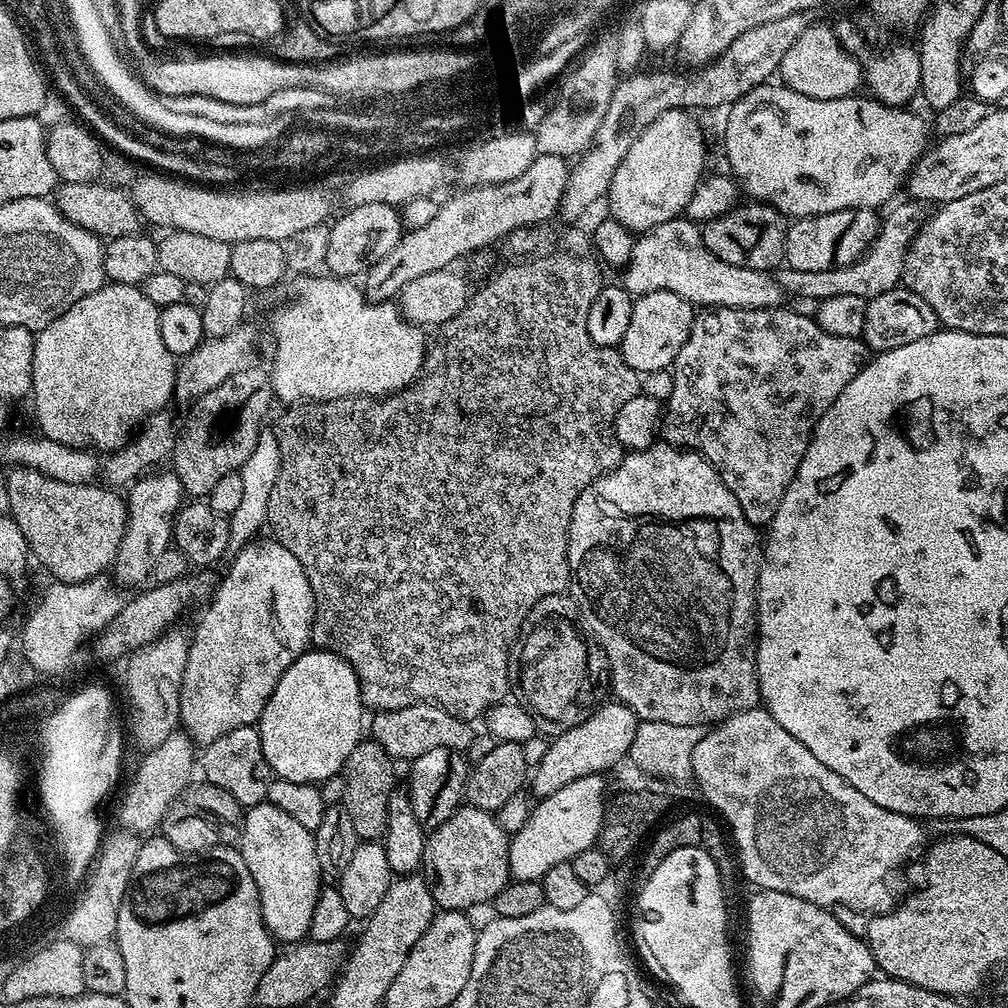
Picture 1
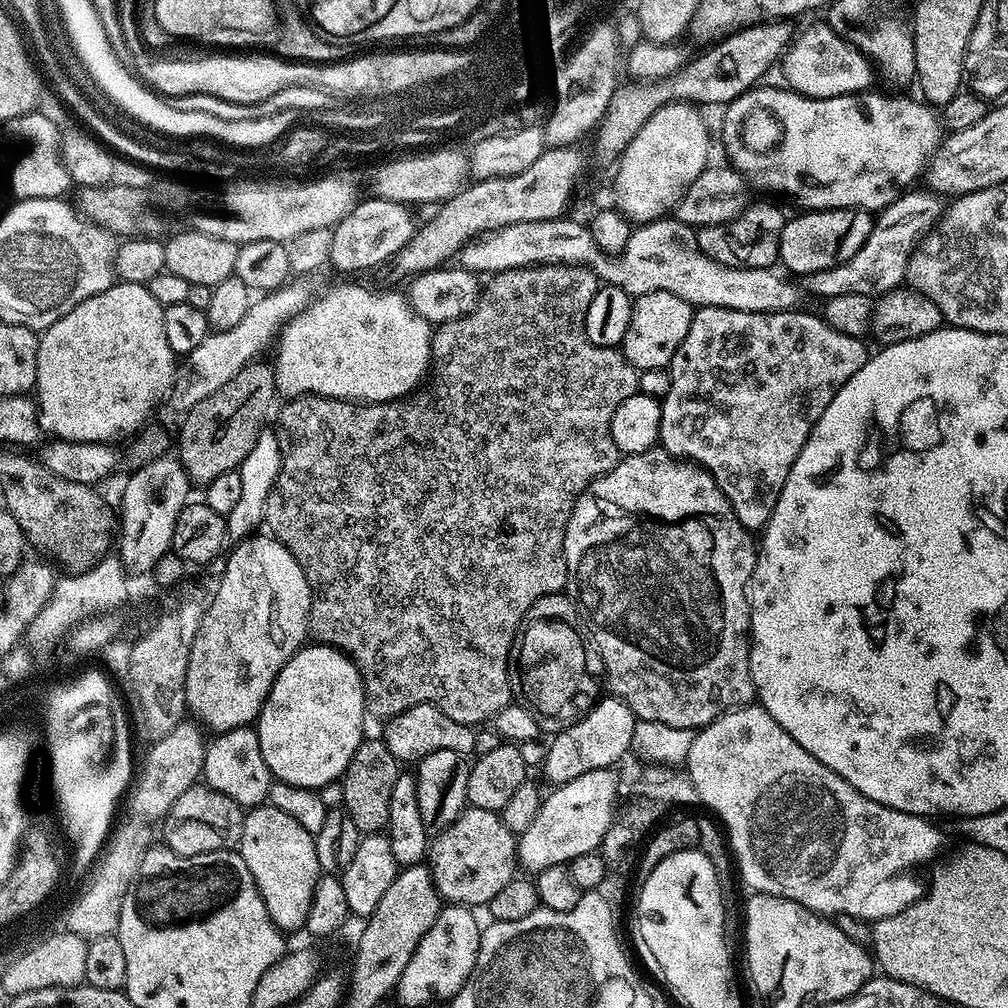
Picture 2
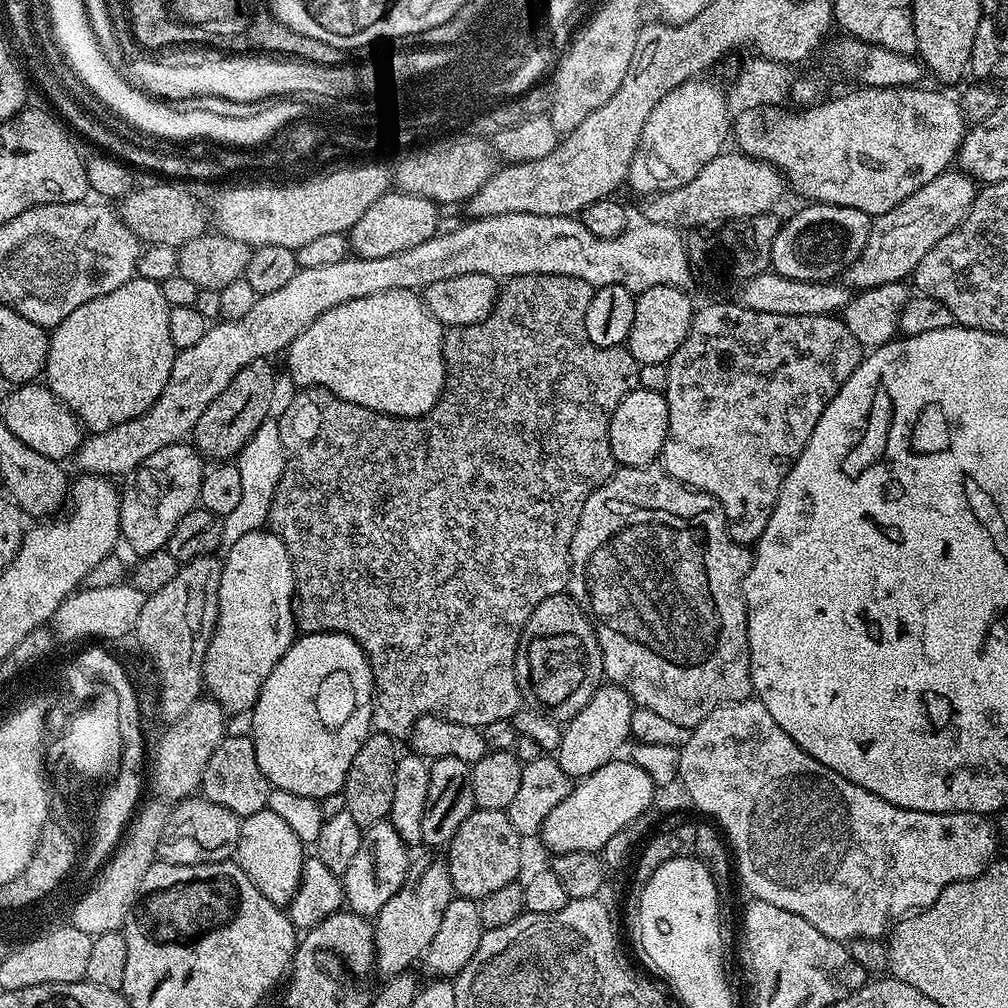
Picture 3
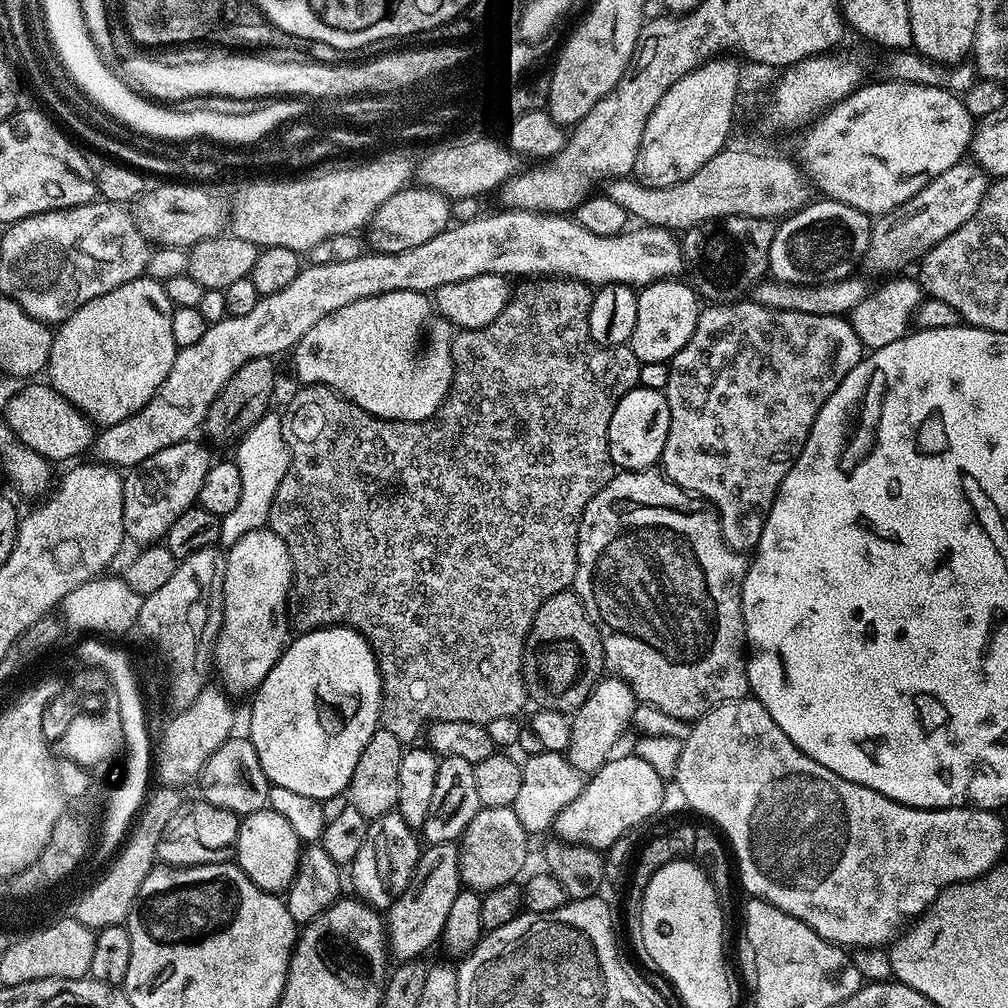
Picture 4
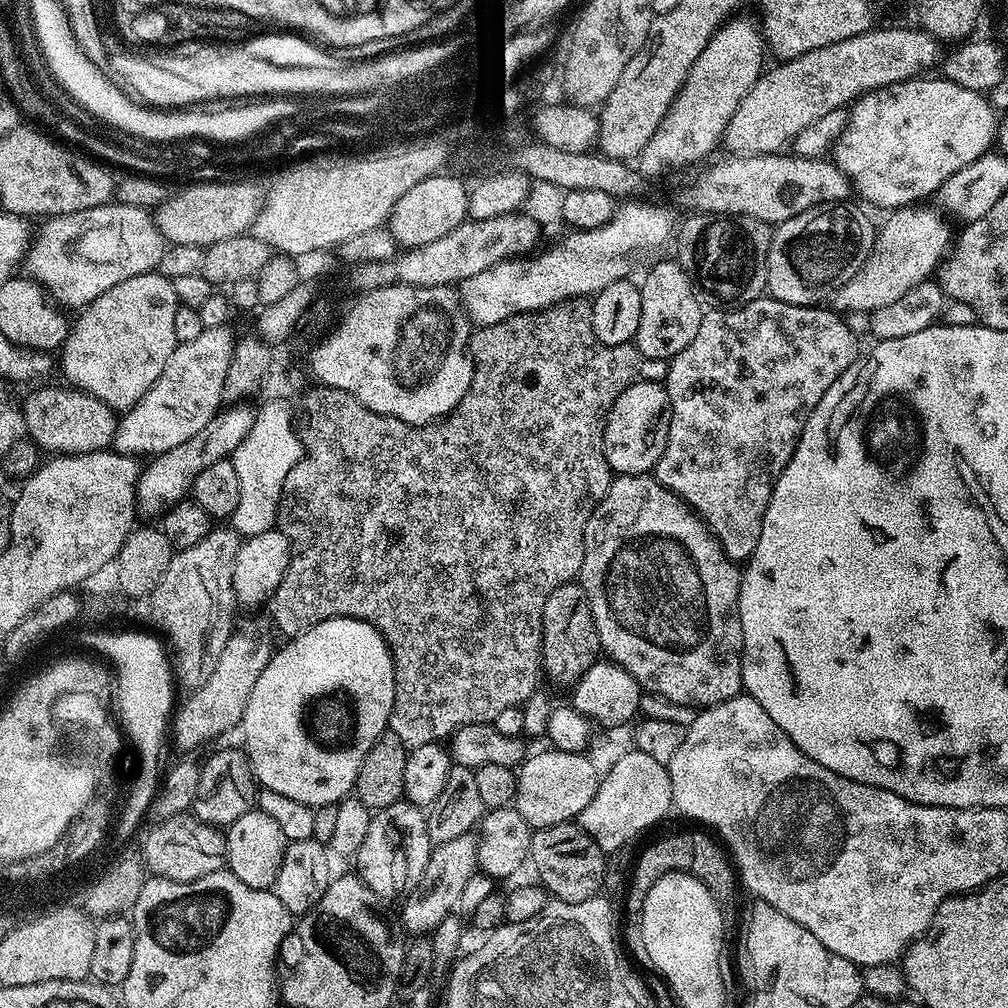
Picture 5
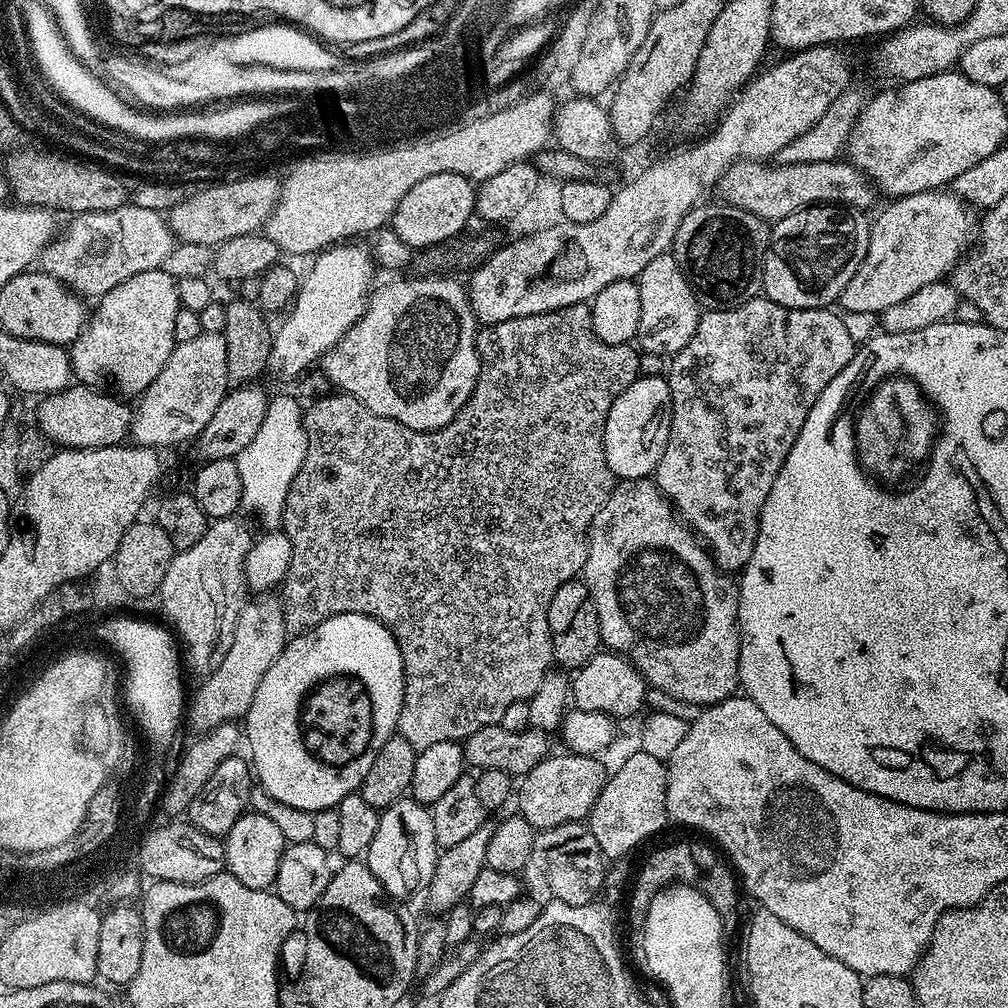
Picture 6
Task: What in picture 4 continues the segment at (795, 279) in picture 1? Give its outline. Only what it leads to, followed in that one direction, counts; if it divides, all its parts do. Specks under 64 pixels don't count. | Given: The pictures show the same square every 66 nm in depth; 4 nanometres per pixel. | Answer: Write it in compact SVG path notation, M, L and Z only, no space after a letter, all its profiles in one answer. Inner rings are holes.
M961 162L950 166L946 174L938 174L914 198L905 202L903 210L885 215L872 225L870 261L876 268L892 268L909 255L923 257L929 248L942 238L954 234L978 210L982 198L988 193L989 173L975 162Z

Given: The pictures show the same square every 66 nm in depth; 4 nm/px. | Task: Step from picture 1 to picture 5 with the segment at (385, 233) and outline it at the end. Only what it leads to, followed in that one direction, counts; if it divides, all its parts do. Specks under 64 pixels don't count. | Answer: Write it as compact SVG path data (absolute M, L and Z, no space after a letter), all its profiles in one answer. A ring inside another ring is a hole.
M454 174L430 176L418 182L418 186L406 190L406 194L402 194L398 202L394 202L386 227L401 249L426 246L426 242L434 242L464 223L469 189L457 178L460 179Z

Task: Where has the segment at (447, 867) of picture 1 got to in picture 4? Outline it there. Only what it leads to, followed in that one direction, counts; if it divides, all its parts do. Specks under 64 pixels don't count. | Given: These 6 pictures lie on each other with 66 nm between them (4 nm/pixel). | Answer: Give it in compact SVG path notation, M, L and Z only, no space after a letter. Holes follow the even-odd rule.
M481 807L458 841L461 881L481 894L513 883L528 860L528 840L530 834L518 822L518 814L514 814L512 807Z

